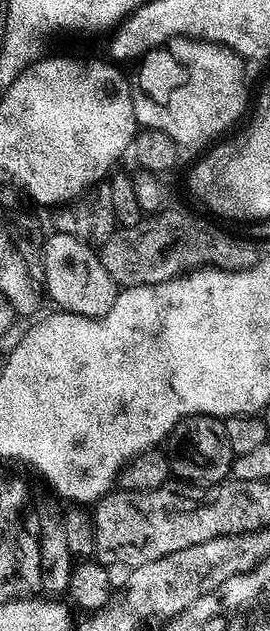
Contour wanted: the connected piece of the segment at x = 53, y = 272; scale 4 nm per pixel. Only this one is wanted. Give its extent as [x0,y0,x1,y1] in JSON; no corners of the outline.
[41,232,117,318]

